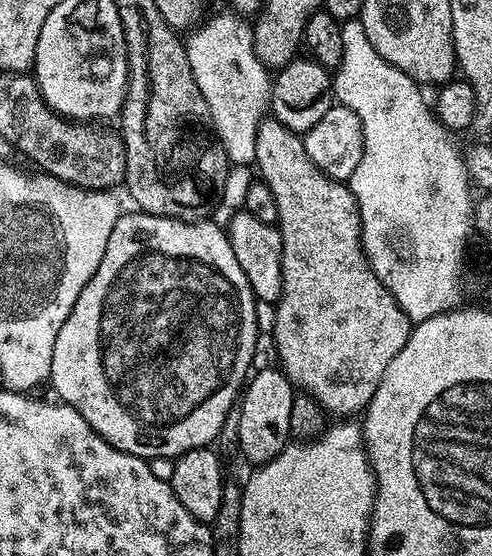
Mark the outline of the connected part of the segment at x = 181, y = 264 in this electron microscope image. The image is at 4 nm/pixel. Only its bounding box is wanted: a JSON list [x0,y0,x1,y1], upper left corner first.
[49,212,259,459]

